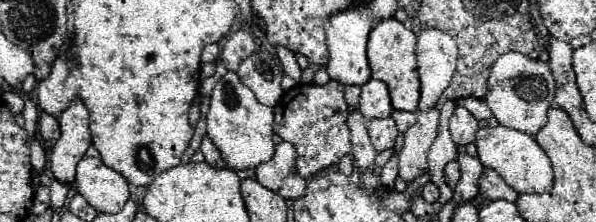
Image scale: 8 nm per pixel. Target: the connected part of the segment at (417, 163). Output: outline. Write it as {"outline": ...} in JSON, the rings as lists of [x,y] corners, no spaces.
{"outline":[[[435,108],[417,112],[417,122],[409,126],[403,134],[403,150],[397,154],[401,180],[413,182],[419,174],[427,170],[427,152],[437,138],[437,128],[439,114]]]}

